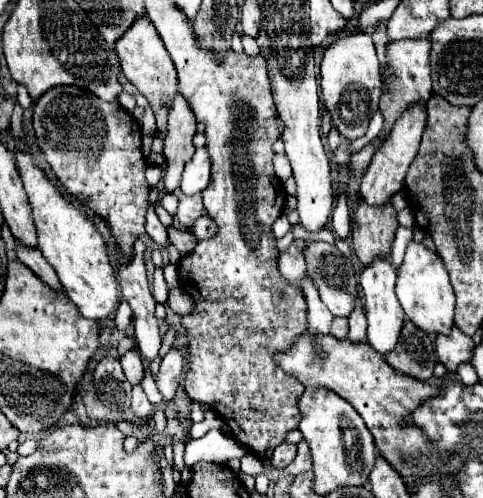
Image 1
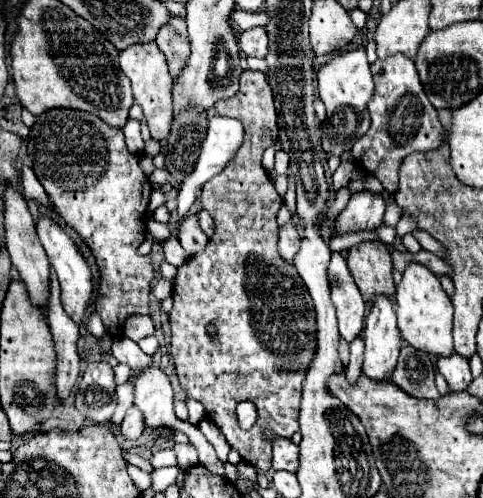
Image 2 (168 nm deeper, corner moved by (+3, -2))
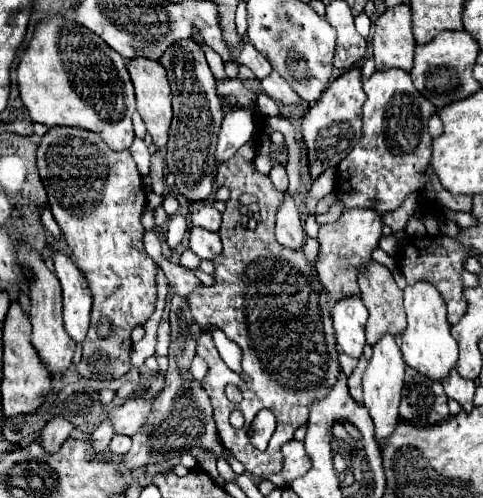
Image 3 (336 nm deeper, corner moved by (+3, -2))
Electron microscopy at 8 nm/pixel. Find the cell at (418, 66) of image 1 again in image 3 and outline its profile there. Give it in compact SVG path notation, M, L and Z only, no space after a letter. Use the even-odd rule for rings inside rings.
M407 70L373 72L363 82L363 88L367 94L367 102L363 104L363 136L339 164L335 194L345 208L371 206L371 200L375 200L375 210L383 214L399 208L411 192L423 188L421 172L427 168L433 152L427 120L435 112L435 106L413 86Z

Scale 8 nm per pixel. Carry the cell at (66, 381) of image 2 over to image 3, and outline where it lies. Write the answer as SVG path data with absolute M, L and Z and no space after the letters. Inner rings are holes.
M55 414L55 416L47 422L47 426L43 428L43 432L39 434L43 448L45 448L49 454L51 454L51 452L57 452L59 446L71 436L71 430L73 430L73 428L75 428L75 426L73 426L63 414Z

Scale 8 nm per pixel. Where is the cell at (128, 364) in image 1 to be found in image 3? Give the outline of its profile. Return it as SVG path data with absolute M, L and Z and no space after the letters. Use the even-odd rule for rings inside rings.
M103 420L91 434L91 442L93 442L93 452L99 454L99 450L107 450L109 442L113 438L113 424Z

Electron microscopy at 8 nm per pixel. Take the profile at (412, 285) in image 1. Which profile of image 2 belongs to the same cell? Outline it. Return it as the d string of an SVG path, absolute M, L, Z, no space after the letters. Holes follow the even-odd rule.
M411 262L407 270L403 272L403 280L397 284L395 294L397 304L397 320L399 320L399 332L401 338L413 346L419 352L425 352L429 356L451 356L453 354L453 338L451 338L451 324L453 324L453 304L449 296L443 292L441 282L437 276L421 266Z

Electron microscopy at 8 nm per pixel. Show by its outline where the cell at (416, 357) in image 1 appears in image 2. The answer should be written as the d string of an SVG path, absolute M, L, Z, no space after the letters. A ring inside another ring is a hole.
M403 346L397 370L391 382L413 398L437 400L441 394L435 388L435 364L427 354L417 354L411 346Z

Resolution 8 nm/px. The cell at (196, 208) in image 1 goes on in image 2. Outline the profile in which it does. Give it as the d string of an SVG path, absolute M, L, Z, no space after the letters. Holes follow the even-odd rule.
M185 216L185 220L181 222L181 228L179 228L177 238L179 238L181 246L185 248L187 256L193 256L193 254L201 252L209 244L209 238L201 230L197 216Z

